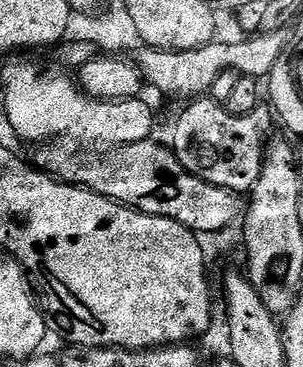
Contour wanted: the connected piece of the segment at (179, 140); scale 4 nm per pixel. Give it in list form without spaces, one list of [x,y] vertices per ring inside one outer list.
[[[201,96],[186,105],[175,124],[171,149],[190,174],[231,193],[250,193],[260,178],[264,152],[274,133],[274,113],[260,104],[253,112],[234,114],[210,98]]]

